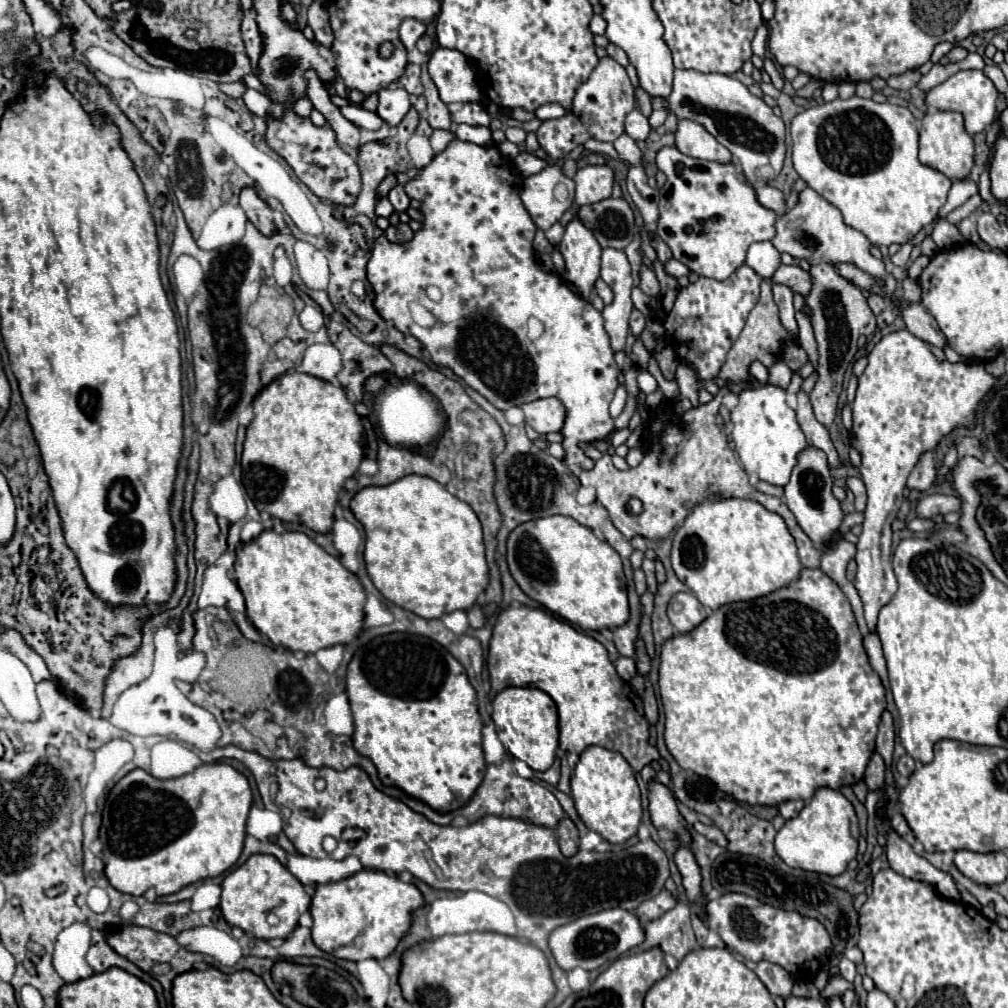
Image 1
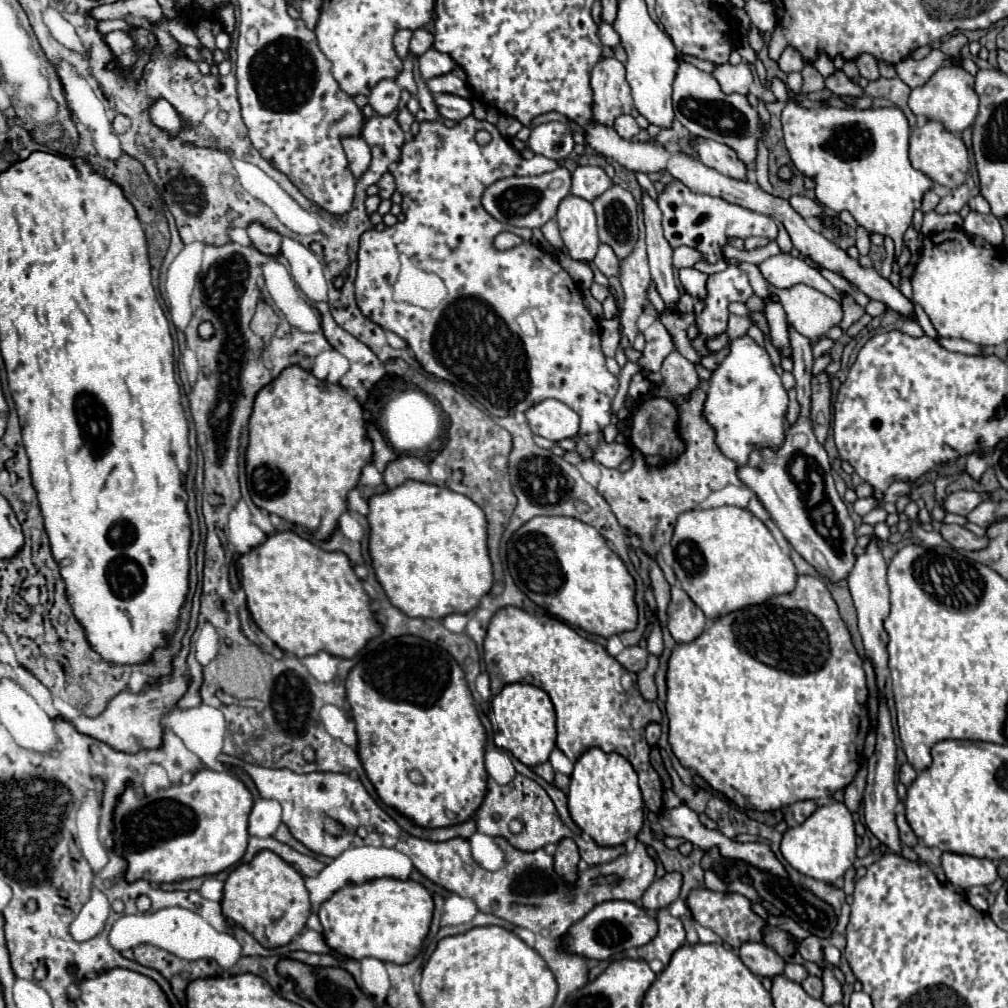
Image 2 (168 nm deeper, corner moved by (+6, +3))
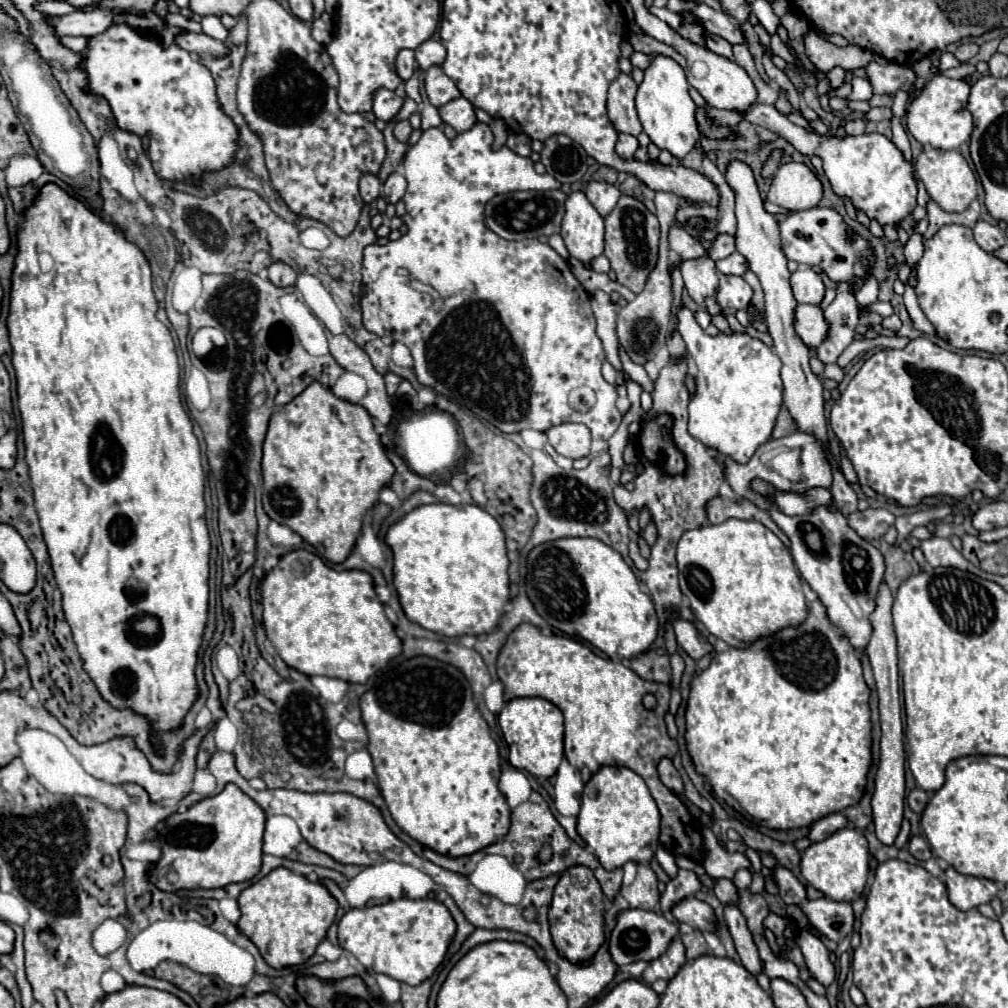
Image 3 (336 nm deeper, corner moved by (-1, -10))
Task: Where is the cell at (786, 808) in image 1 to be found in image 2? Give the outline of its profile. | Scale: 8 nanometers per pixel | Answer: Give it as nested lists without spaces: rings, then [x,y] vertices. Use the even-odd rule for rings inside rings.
[[[804,800],[804,802],[790,804],[790,806],[784,810],[784,820],[788,822],[788,826],[798,826],[798,824],[802,824],[816,808],[818,808],[818,804],[816,804],[814,800]]]

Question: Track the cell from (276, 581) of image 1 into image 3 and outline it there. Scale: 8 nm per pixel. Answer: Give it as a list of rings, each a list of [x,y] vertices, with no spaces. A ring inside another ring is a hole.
[[[305,549],[285,553],[279,563],[259,583],[263,605],[263,627],[279,657],[293,669],[305,675],[327,675],[345,679],[349,683],[365,683],[375,671],[385,667],[401,653],[401,639],[395,635],[393,625],[385,617],[383,603],[379,601],[373,579],[359,569],[335,571],[325,561]]]

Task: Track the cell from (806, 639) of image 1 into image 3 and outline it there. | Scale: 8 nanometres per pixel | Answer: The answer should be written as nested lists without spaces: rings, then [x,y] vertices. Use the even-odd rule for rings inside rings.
[[[821,601],[809,605],[807,619],[797,627],[785,627],[773,635],[759,637],[745,649],[729,647],[717,653],[709,667],[695,673],[691,679],[691,691],[685,707],[685,743],[691,755],[691,761],[697,773],[705,775],[711,783],[715,795],[731,805],[735,811],[753,817],[755,821],[769,821],[771,829],[795,829],[795,827],[809,827],[813,821],[843,811],[851,805],[857,805],[863,797],[867,771],[871,765],[871,711],[869,711],[869,687],[863,679],[861,661],[855,653],[855,647],[843,635],[841,627],[833,625],[827,617],[827,607]]]

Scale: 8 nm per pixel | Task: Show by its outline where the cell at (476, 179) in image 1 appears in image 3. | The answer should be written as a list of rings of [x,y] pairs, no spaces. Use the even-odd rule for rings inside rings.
[[[477,123],[455,139],[447,139],[441,129],[423,131],[421,139],[409,147],[399,167],[399,173],[407,179],[407,193],[403,195],[407,207],[403,223],[407,225],[407,233],[399,241],[389,241],[387,245],[373,243],[363,251],[360,296],[363,325],[379,337],[389,337],[409,347],[421,385],[457,401],[503,433],[523,429],[547,431],[557,423],[571,421],[587,425],[593,439],[607,441],[617,431],[623,415],[617,409],[617,387],[607,383],[601,375],[605,353],[595,333],[589,293],[575,279],[569,263],[549,245],[537,239],[501,239],[485,227],[483,219],[485,201],[493,199],[493,195],[507,191],[555,190],[561,183],[549,173],[539,175],[529,157],[517,155],[507,145],[493,151],[491,143],[493,133],[489,125]],[[399,267],[409,269],[419,281],[433,285],[445,297],[445,309],[437,313],[431,305],[411,303],[409,281],[397,273]],[[581,385],[591,387],[597,395],[589,411],[569,407],[569,393]]]

